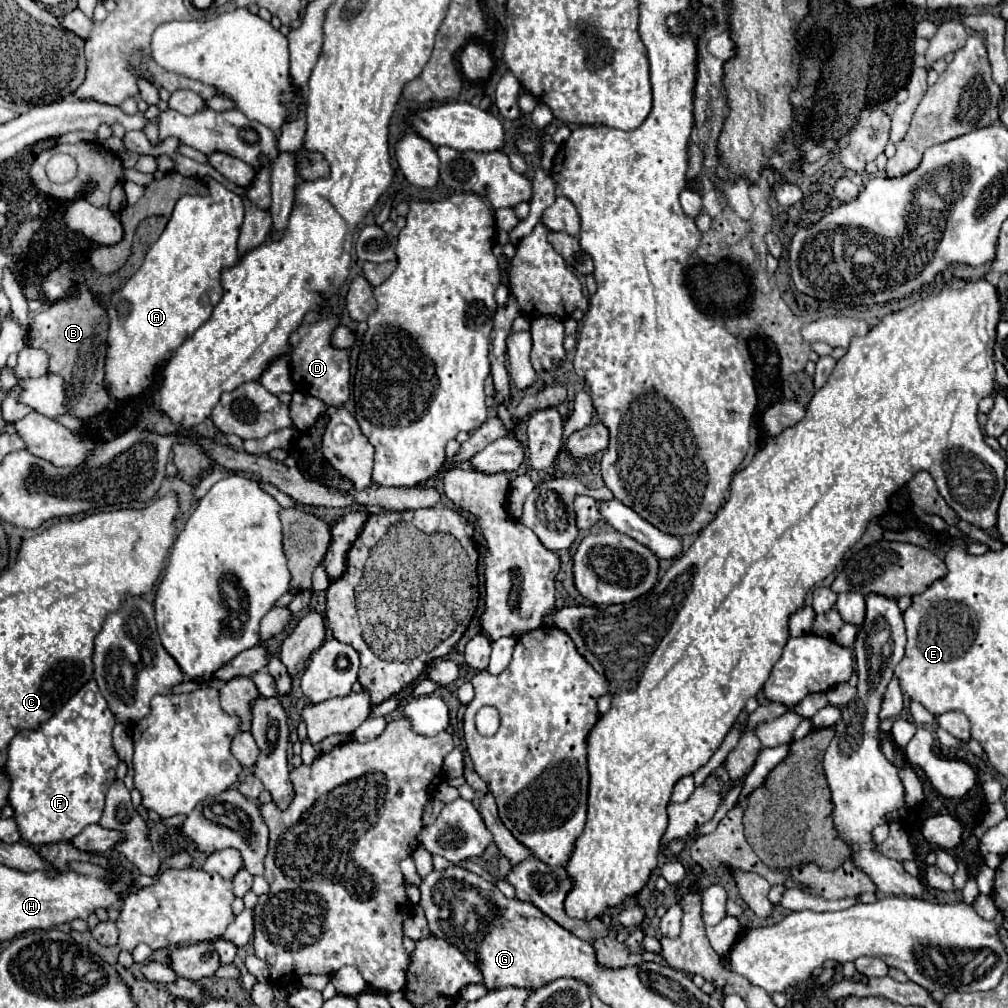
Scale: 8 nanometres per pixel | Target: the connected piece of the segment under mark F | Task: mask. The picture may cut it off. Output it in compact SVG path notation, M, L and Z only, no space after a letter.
M88 681L70 701L62 705L62 709L52 719L42 723L40 729L20 731L12 739L4 771L10 779L8 803L14 809L14 821L24 841L30 845L70 841L88 825L100 821L104 811L104 797L108 787L116 781L116 767L120 761L112 747L114 725L114 715L108 711L108 705L96 687L96 681Z

